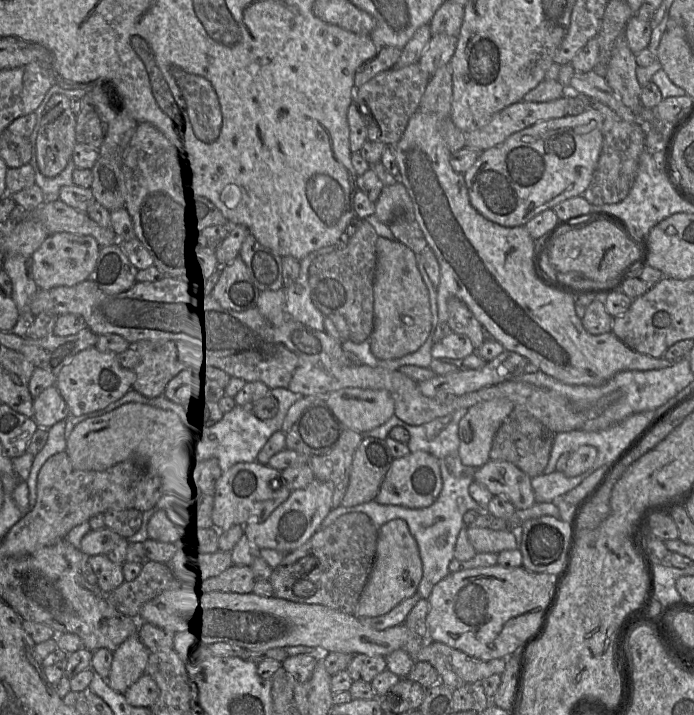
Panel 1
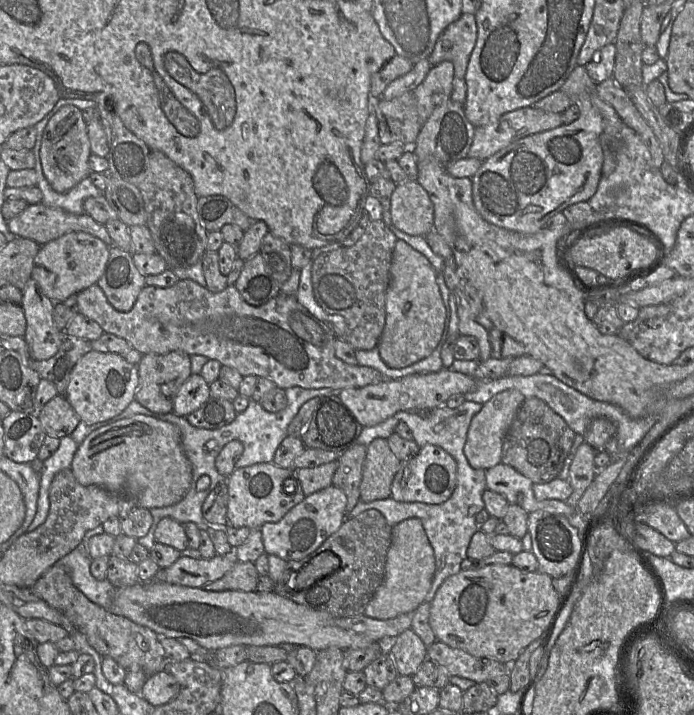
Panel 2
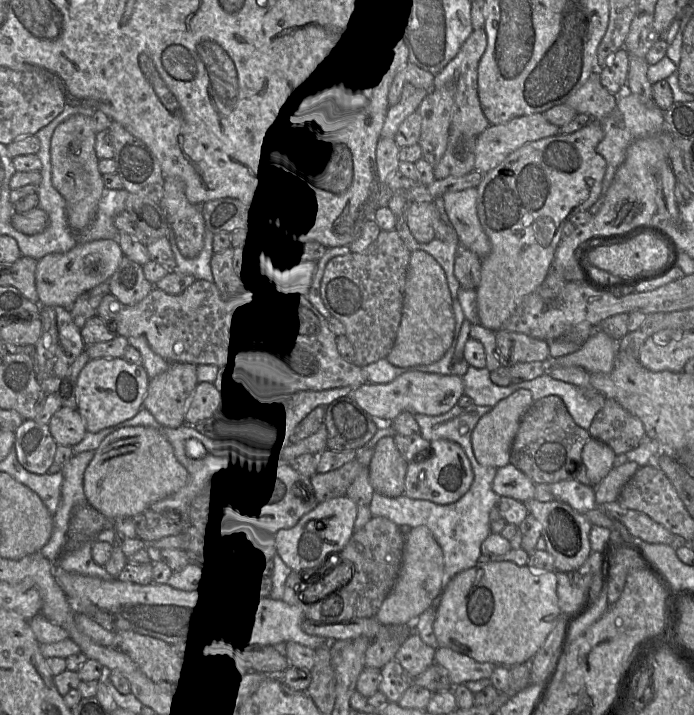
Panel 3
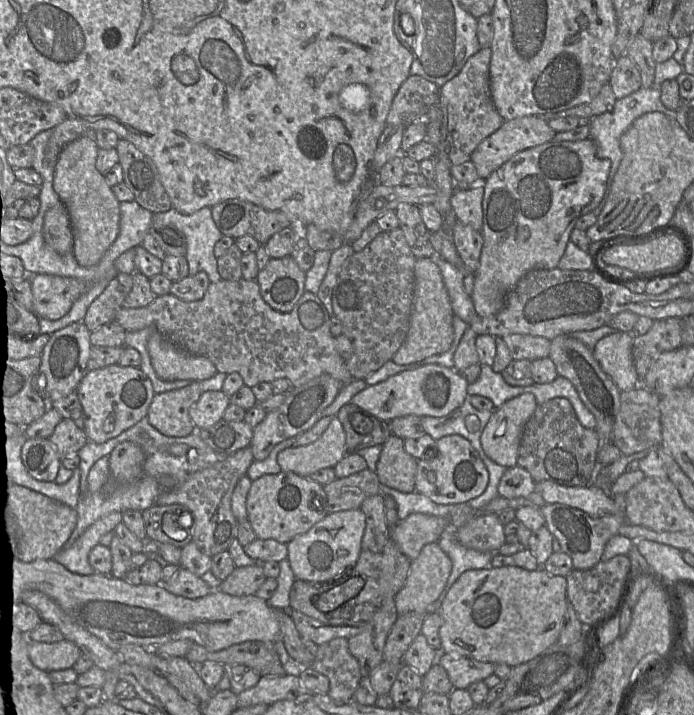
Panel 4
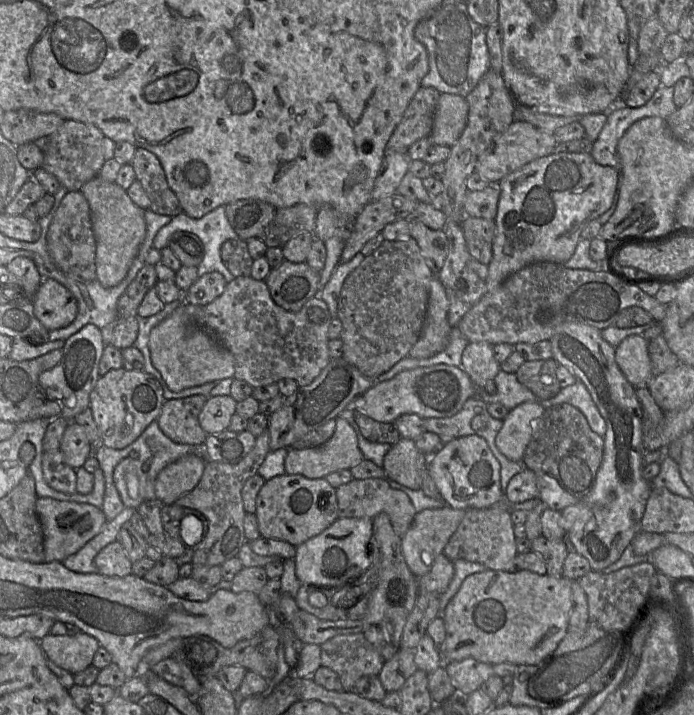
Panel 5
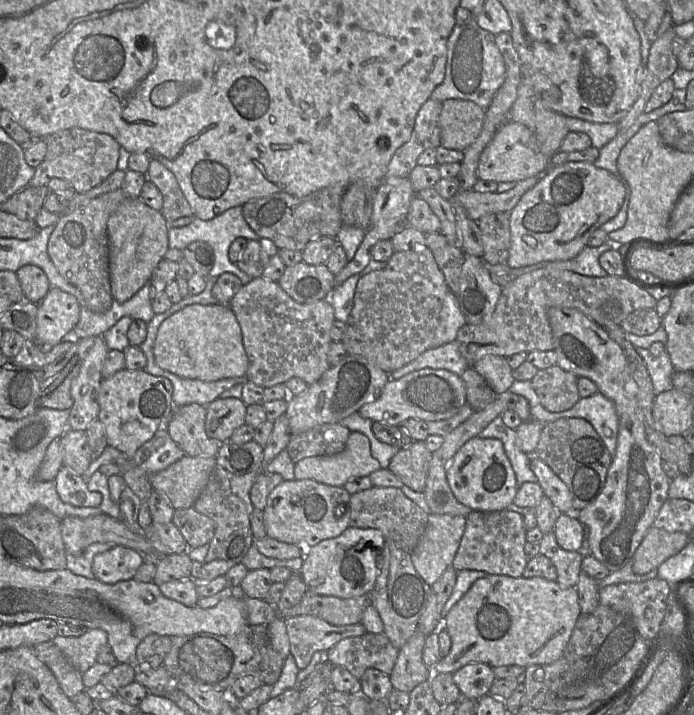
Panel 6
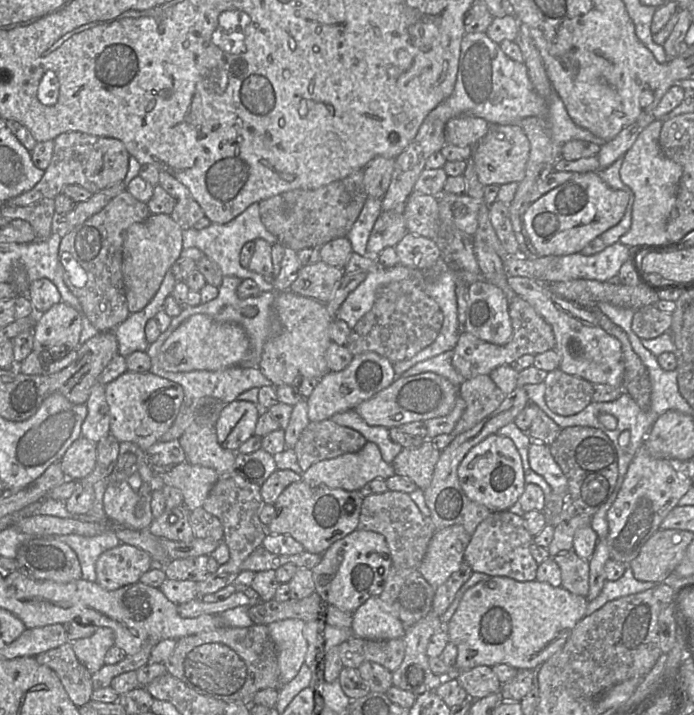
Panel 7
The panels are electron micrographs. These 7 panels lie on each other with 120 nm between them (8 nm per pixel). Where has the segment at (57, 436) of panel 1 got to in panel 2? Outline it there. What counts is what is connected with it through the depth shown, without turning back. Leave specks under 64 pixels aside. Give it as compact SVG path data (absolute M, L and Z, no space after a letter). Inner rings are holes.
M71 436L60 438L60 444L57 450L46 460L42 462L40 470L40 490L37 501L37 511L35 517L28 527L28 530L34 530L41 525L49 512L49 488L54 476L63 469L71 469L74 455L79 447Z

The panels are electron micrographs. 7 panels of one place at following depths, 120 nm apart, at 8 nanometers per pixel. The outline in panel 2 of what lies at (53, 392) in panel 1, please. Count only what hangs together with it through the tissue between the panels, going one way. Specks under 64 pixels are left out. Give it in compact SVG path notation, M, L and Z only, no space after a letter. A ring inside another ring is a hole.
M61 394L48 401L37 417L46 434L56 438L71 436L81 421L66 396Z

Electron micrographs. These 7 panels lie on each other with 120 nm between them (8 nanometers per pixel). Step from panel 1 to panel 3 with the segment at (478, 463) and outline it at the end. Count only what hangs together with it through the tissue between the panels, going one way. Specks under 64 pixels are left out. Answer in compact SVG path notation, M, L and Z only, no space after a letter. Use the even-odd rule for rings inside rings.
M519 389L500 400L489 412L484 414L472 430L471 443L476 460L483 466L501 468L510 463L510 452L521 419L533 403L529 390Z

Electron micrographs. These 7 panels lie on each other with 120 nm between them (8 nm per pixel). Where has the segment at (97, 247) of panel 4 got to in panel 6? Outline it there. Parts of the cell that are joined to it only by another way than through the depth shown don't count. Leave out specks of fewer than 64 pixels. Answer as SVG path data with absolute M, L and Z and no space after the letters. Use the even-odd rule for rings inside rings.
M127 197L110 215L107 222L109 275L115 301L124 303L149 283L154 269L169 249L167 220L139 198Z

